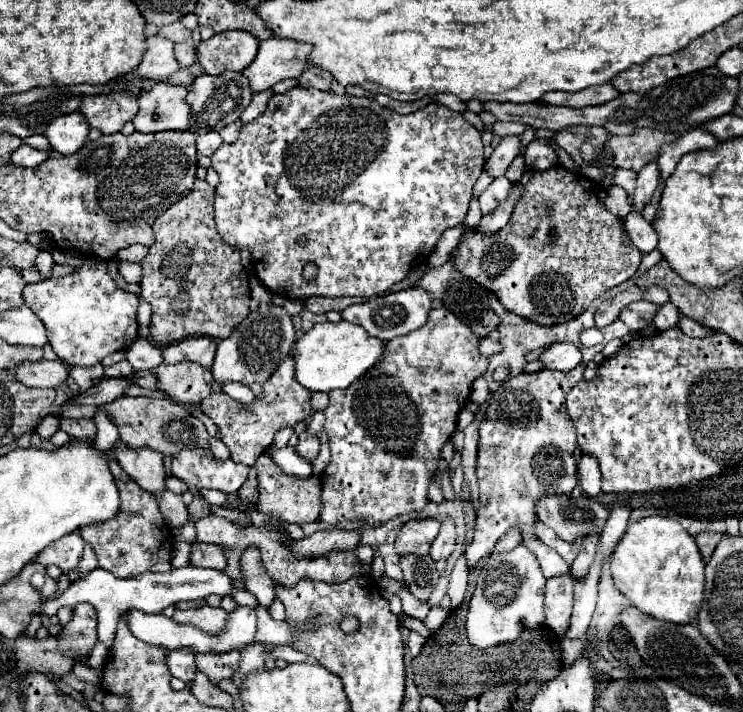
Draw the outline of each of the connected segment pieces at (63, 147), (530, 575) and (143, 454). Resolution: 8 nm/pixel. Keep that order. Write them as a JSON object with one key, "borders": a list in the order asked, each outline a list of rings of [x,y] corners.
{"borders":[[[[72,112],[72,114],[62,114],[58,118],[54,118],[48,126],[44,136],[50,140],[50,148],[58,154],[74,154],[76,150],[80,150],[86,142],[88,136],[88,122],[84,120],[84,116],[80,116],[80,112]]],[[[524,544],[510,552],[490,554],[476,576],[476,588],[466,614],[466,636],[470,644],[474,648],[490,648],[506,640],[516,640],[526,628],[532,630],[544,624],[544,584],[546,578],[540,564]]],[[[118,444],[116,448],[116,460],[122,466],[122,470],[146,492],[158,494],[164,488],[164,464],[162,454],[150,448],[128,448],[124,444]]]]}

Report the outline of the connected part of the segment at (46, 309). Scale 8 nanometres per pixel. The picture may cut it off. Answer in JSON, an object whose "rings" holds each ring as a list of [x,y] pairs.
{"rings":[[[84,260],[84,264],[70,276],[26,284],[22,298],[42,320],[56,356],[70,366],[94,366],[116,350],[128,350],[138,338],[138,296],[122,290],[108,274],[106,262],[102,260]]]}

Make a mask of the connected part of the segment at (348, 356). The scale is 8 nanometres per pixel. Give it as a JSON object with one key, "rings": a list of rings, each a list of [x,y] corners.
{"rings":[[[322,322],[304,332],[292,350],[296,364],[296,380],[312,392],[330,392],[334,388],[348,388],[370,366],[384,356],[384,342],[368,336],[368,332],[350,322]]]}

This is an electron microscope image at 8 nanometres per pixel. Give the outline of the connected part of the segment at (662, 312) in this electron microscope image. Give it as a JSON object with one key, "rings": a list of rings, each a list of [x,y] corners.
{"rings":[[[666,302],[662,306],[658,306],[658,312],[654,314],[654,320],[650,320],[650,326],[654,326],[656,330],[666,330],[678,324],[680,312],[676,310],[676,306],[672,302]]]}

